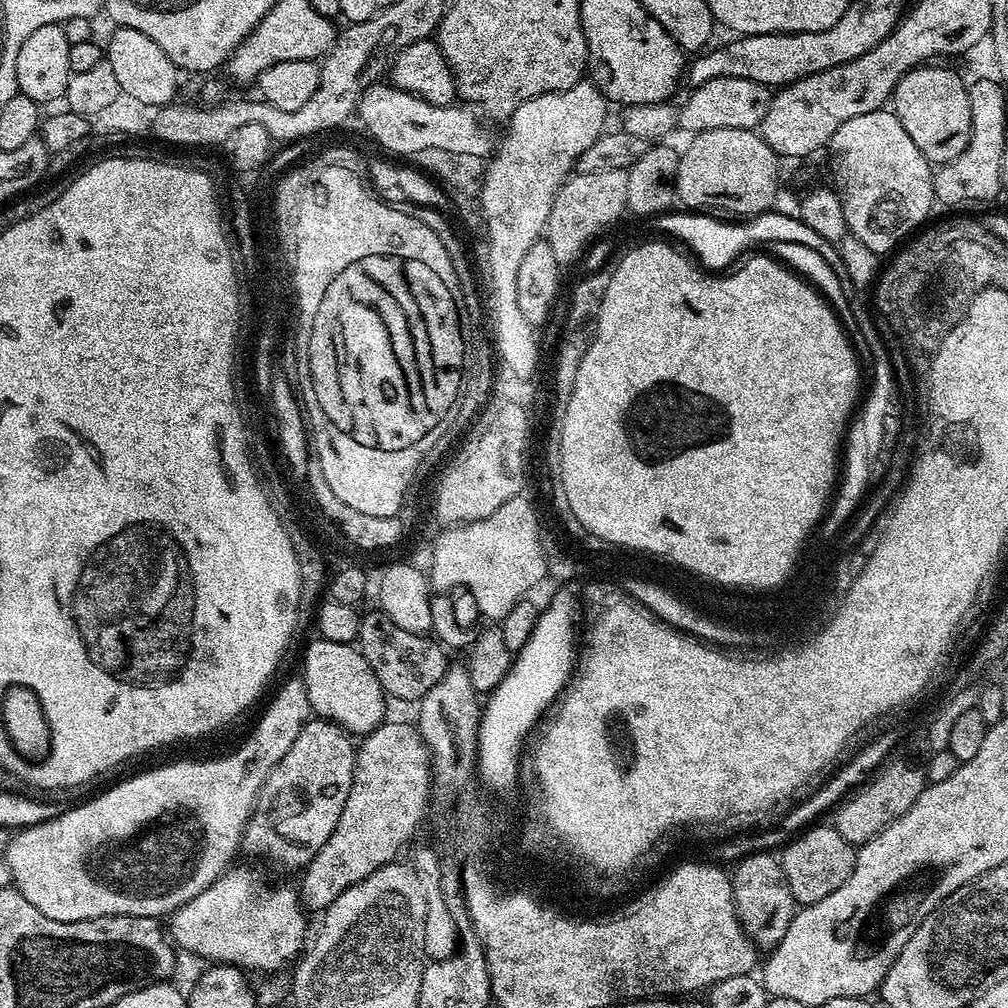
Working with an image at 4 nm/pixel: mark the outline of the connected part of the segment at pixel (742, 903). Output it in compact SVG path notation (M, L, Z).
M771 851L755 852L741 860L735 861L731 869L730 879L732 881L732 897L736 907L736 916L744 927L744 933L752 939L752 943L760 950L771 950L782 942L782 934L790 930L790 922L796 917L798 905L794 894L790 894L790 882L786 882L786 874L779 859Z

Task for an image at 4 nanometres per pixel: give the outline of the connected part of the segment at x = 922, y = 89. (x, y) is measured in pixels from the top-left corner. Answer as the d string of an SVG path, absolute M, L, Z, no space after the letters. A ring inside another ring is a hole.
M928 62L919 68L911 68L898 82L898 86L892 92L890 101L891 111L896 113L898 122L902 122L902 130L910 134L910 142L922 150L922 154L928 159L929 164L939 166L948 164L970 142L970 98L968 97L968 84L952 68L943 68L943 63Z

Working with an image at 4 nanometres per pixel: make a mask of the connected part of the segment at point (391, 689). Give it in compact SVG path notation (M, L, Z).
M381 610L365 611L361 615L356 644L366 662L370 662L374 678L378 678L382 690L393 701L419 702L436 685L438 678L442 678L450 663L449 653L439 640L428 634L411 633L410 630L396 626Z

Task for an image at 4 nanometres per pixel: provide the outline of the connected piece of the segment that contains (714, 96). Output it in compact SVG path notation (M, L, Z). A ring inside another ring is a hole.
M710 78L710 82L692 88L689 93L684 105L680 104L678 108L679 127L685 128L688 134L706 130L759 129L774 95L773 89L750 82L750 78Z

